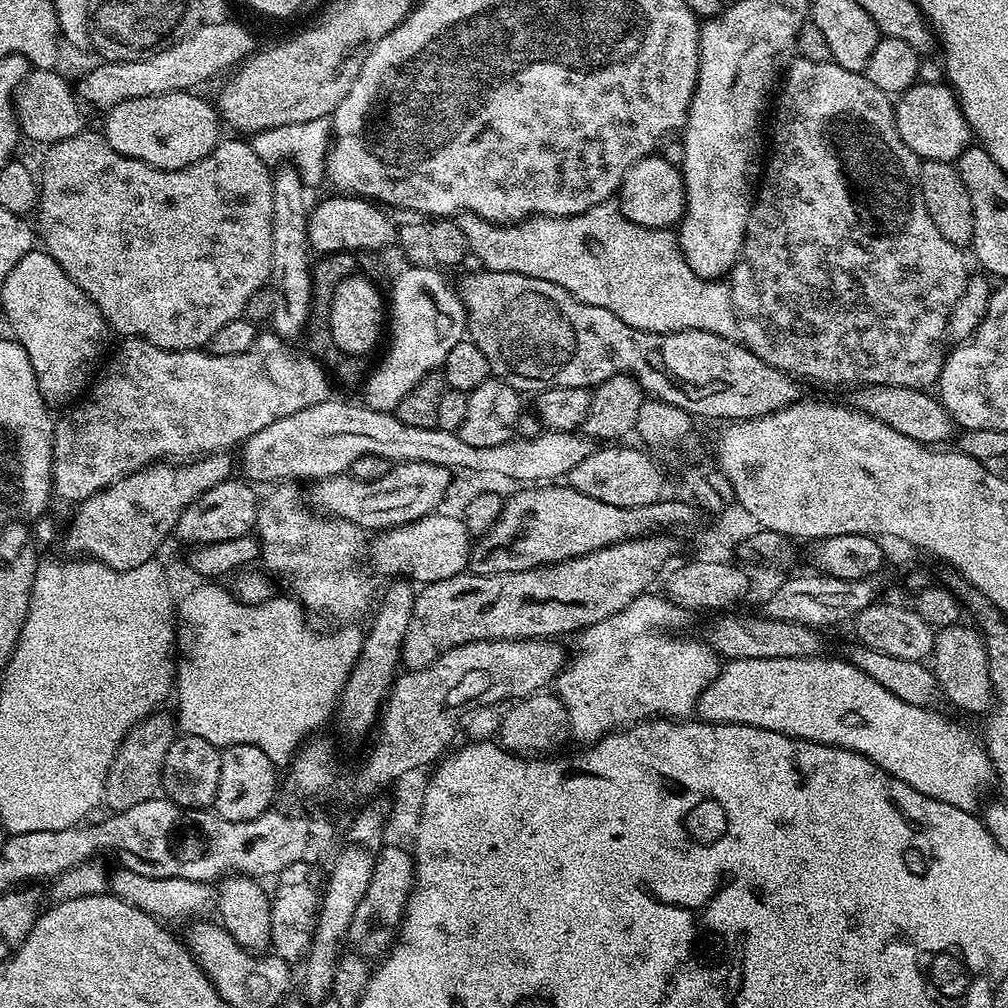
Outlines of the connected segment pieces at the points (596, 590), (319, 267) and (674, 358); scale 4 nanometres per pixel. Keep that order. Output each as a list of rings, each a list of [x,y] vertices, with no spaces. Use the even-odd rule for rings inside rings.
[[[668,534],[637,536],[635,540],[623,540],[617,544],[606,546],[602,550],[594,550],[585,556],[579,556],[573,560],[564,560],[560,564],[549,564],[543,568],[531,568],[530,570],[507,572],[506,574],[486,574],[485,576],[461,574],[454,578],[446,578],[445,580],[439,580],[433,584],[423,585],[416,593],[416,601],[414,602],[414,610],[410,618],[410,626],[406,630],[404,651],[402,653],[403,667],[408,670],[425,668],[433,664],[446,650],[450,650],[454,646],[462,646],[466,642],[474,642],[475,640],[538,640],[541,638],[564,638],[560,636],[566,635],[567,632],[576,634],[588,628],[591,624],[602,622],[606,618],[610,618],[614,614],[626,610],[626,606],[630,606],[630,602],[634,602],[634,598],[645,595],[645,593],[651,589],[648,587],[651,586],[652,579],[654,579],[660,571],[662,571],[661,573],[665,571],[664,563],[676,552],[676,544],[671,538],[672,536]]]
[[[326,252],[313,263],[312,266],[312,305],[308,315],[308,327],[302,337],[306,342],[306,351],[309,356],[316,357],[325,369],[340,384],[348,388],[359,389],[366,379],[366,368],[363,368],[361,361],[355,356],[348,355],[334,342],[334,334],[330,326],[330,306],[334,298],[334,290],[338,290],[338,282],[342,282],[347,276],[357,271],[357,257],[351,252]],[[336,375],[336,376],[335,376]]]
[[[479,271],[480,272],[472,272],[469,276],[462,277],[460,284],[458,283],[460,300],[468,312],[467,335],[478,346],[478,350],[482,350],[482,354],[486,354],[486,362],[488,363],[491,375],[506,381],[509,386],[521,394],[527,394],[527,392],[529,392],[529,394],[535,394],[537,392],[545,392],[551,388],[565,388],[566,386],[591,390],[595,388],[596,385],[606,382],[606,378],[626,372],[628,375],[634,376],[640,381],[641,388],[644,389],[645,393],[647,393],[651,399],[670,402],[670,406],[678,406],[682,410],[686,410],[693,418],[705,416],[708,420],[720,420],[719,422],[753,420],[759,416],[765,416],[771,412],[782,410],[786,406],[796,404],[800,400],[805,399],[805,385],[801,383],[797,377],[791,376],[788,372],[778,370],[766,362],[762,362],[762,358],[758,358],[758,354],[754,354],[750,349],[745,348],[743,343],[737,342],[735,339],[719,336],[713,332],[707,332],[706,330],[698,330],[697,328],[687,328],[681,332],[647,332],[646,330],[638,330],[634,326],[622,322],[622,318],[610,314],[610,310],[602,310],[602,306],[581,304],[580,301],[575,300],[565,288],[558,286],[554,282],[542,282],[542,278],[530,278],[526,274],[518,274],[517,272]]]

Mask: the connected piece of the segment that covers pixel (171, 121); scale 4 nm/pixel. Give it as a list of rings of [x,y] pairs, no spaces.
[[[195,91],[167,92],[146,98],[130,98],[107,109],[102,134],[118,154],[146,162],[162,170],[178,170],[206,158],[222,139],[222,119],[208,100]]]

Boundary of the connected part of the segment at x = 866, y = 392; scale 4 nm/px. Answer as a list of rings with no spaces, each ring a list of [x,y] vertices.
[[[865,384],[853,387],[849,392],[852,393],[846,400],[851,407],[886,422],[886,426],[898,430],[898,434],[906,434],[906,438],[914,438],[914,442],[919,444],[944,446],[952,435],[957,435],[958,425],[952,420],[946,406],[942,406],[942,402],[931,391],[906,386]]]

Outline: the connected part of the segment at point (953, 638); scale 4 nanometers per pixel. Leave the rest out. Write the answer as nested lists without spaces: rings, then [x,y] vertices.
[[[961,622],[946,626],[936,632],[936,641],[932,647],[930,668],[936,675],[939,691],[943,699],[948,699],[956,708],[964,712],[987,713],[994,704],[994,689],[990,682],[988,651],[983,635],[975,627],[967,628]]]

